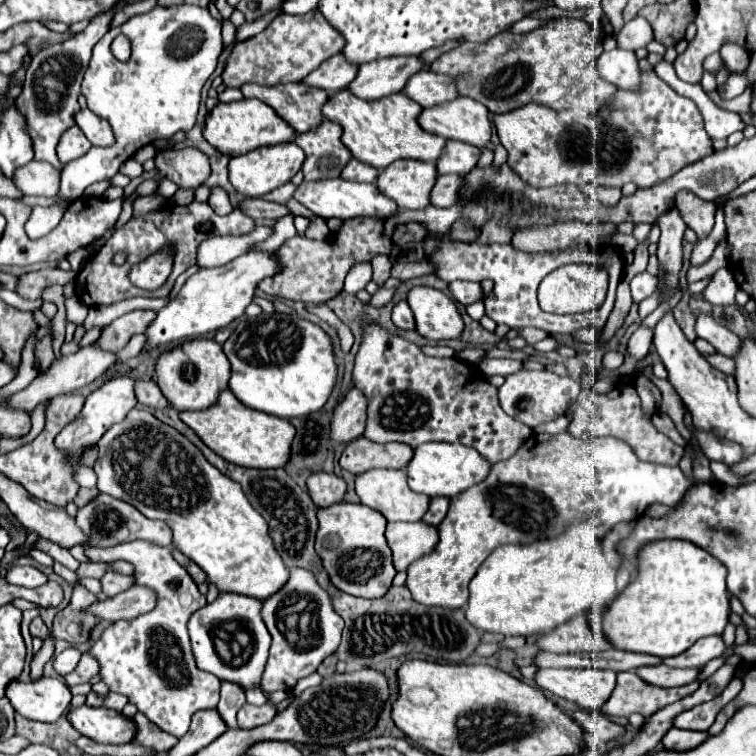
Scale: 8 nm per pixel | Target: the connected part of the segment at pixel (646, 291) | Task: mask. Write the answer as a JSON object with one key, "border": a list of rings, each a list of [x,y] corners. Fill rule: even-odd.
{"border":[[[639,272],[633,276],[631,280],[631,298],[635,304],[639,304],[641,300],[645,300],[647,296],[651,296],[657,288],[657,276],[651,276],[649,272]]]}

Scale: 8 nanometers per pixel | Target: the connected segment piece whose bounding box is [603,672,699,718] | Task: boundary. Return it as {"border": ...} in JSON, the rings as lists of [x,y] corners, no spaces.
{"border":[[[619,672],[617,686],[611,698],[607,700],[607,704],[603,706],[603,712],[615,718],[627,718],[635,712],[649,718],[657,710],[665,708],[667,704],[673,704],[693,694],[697,688],[699,688],[699,682],[691,682],[675,688],[659,688],[659,686],[647,684],[635,672]]]}

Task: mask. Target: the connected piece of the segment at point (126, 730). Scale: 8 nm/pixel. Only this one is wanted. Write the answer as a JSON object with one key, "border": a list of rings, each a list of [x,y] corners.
{"border":[[[69,706],[67,720],[81,734],[101,744],[121,744],[129,742],[135,736],[135,726],[131,720],[121,718],[119,712],[109,708],[93,708],[93,706]]]}

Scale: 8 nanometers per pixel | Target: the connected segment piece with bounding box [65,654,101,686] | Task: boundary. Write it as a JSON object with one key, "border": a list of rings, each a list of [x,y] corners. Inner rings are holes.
{"border":[[[83,654],[79,664],[77,664],[77,668],[71,674],[67,674],[65,680],[67,680],[69,686],[81,684],[81,682],[89,682],[95,674],[99,674],[99,670],[101,670],[101,666],[99,666],[97,658],[91,656],[91,654]]]}

